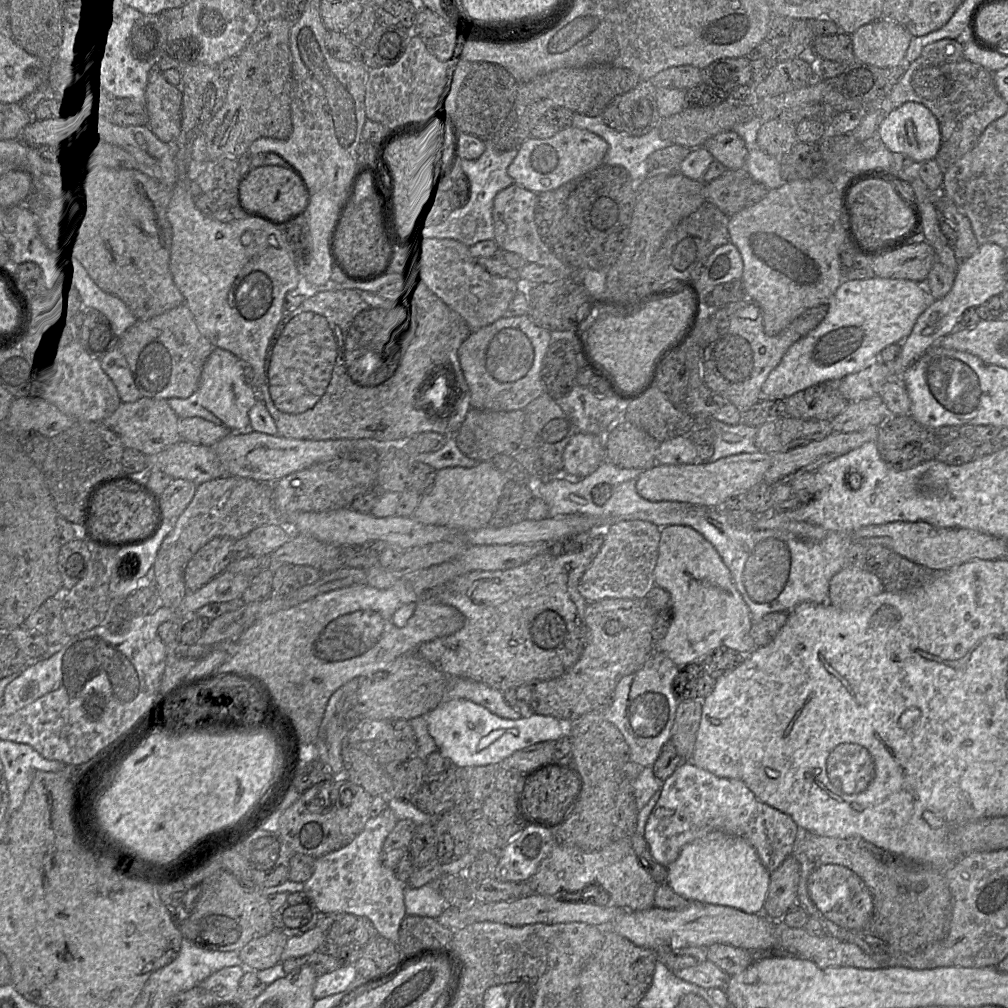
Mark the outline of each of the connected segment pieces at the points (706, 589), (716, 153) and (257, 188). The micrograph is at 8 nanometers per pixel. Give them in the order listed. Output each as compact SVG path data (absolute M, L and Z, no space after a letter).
M683 525L665 526L661 527L661 537L658 549L657 563L654 569L654 580L655 585L660 586L667 590L670 594L670 608L673 610L673 620L671 621L668 631L665 637L658 643L658 650L663 652L667 657L669 657L677 666L687 665L690 663L701 663L702 660L716 648L725 646L736 650L741 654L749 654L755 649L755 643L750 635L750 630L752 626L751 612L744 602L741 594L736 589L731 573L727 566L724 564L722 558L718 554L714 546L706 540L699 532L691 527Z
M733 130L721 132L708 139L705 147L727 169L743 169L747 159L748 150L744 140Z
M261 153L249 158L250 171L241 178L237 195L239 207L248 216L263 219L276 226L288 226L291 217L307 207L308 194L299 179L286 167L283 159L275 153Z

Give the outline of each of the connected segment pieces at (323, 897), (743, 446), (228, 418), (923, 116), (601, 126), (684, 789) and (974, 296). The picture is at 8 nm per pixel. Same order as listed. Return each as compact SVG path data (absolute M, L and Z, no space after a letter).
M386 808L376 817L369 818L363 830L344 847L316 858L314 871L311 877L304 882L304 892L314 901L321 913L349 913L354 916L368 918L378 931L379 935L392 941L398 947L399 930L403 919L407 916L404 904L405 884L401 882L394 869L383 865L382 857L384 842L398 823L393 812Z
M718 420L707 421L706 426L714 431L715 439L714 453L705 463L732 455L758 452L755 444L758 427L743 423L729 425Z
M213 348L202 369L196 390L201 405L213 413L231 433L251 430L249 411L257 401L257 393L245 381L244 370L246 365L231 352L221 348Z
M906 102L887 113L878 128L878 136L892 153L903 153L916 164L935 159L941 144L938 120L923 104Z
M574 114L572 127L590 131L608 144L602 165L625 168L636 183L647 178L647 159L657 150L674 145L661 138L658 127L642 136L632 136L609 127L602 116Z
M683 761L662 782L660 797L647 820L644 838L650 853L668 867L685 845L712 831L745 839L771 873L792 854L802 832L789 815L759 801L741 780L721 778Z
M988 243L979 245L974 254L960 261L949 293L941 299L931 301L927 309L918 317L909 336L900 344L901 352L892 361L892 369L897 375L933 347L940 338L952 333L958 318L967 309L977 308L991 297L1000 295L1007 288L1004 255L1004 248Z

